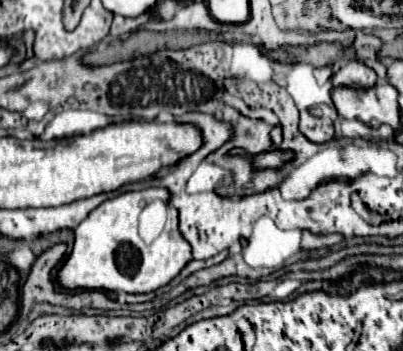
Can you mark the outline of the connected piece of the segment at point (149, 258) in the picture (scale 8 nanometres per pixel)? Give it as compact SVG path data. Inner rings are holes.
M147 187L147 189L141 189L141 191L127 191L127 193L121 193L113 199L103 201L73 229L73 233L75 233L73 249L57 271L59 287L69 289L69 291L87 289L87 291L117 291L117 293L119 291L151 293L151 291L167 285L191 261L189 243L181 237L181 233L177 229L177 209L173 205L169 205L169 191L163 189L163 187ZM155 199L161 199L161 201L167 203L167 223L165 223L165 229L161 231L161 235L153 243L147 245L137 233L137 221L139 221L141 209Z

